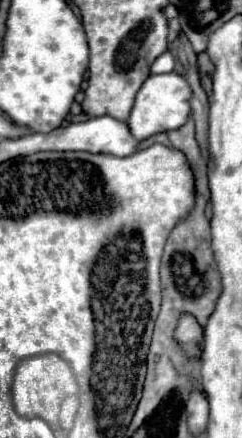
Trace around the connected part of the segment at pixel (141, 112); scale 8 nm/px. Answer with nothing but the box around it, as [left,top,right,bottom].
[127,72,191,142]

